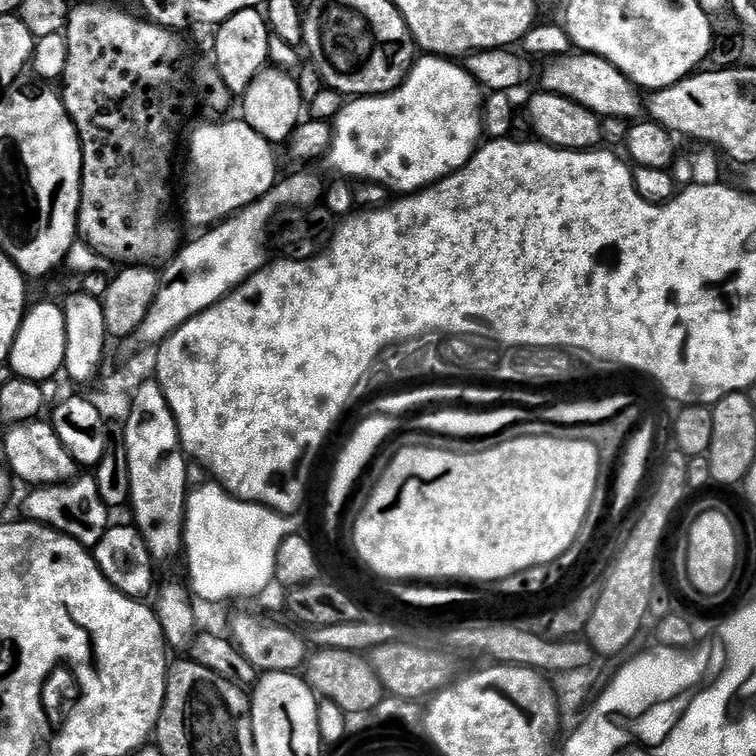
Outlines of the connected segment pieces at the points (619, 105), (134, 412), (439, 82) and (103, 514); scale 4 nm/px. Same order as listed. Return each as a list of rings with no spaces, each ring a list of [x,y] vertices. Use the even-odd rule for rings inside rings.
[[[591,52],[565,54],[545,64],[548,65],[540,76],[539,86],[545,93],[564,96],[573,103],[588,108],[600,118],[631,118],[630,116],[642,112],[642,96],[636,85],[601,56],[593,56]]]
[[[141,379],[132,389],[129,414],[122,424],[126,466],[130,470],[128,504],[137,532],[146,542],[153,561],[179,557],[184,542],[184,506],[188,502],[189,461],[180,446],[174,414],[155,379]]]
[[[424,54],[417,59],[408,71],[408,77],[393,92],[387,92],[385,96],[357,96],[345,103],[331,125],[326,160],[341,172],[341,177],[353,176],[356,180],[369,180],[372,184],[381,184],[396,192],[392,194],[411,194],[465,168],[481,143],[480,136],[480,85],[459,63],[443,56]]]
[[[80,474],[67,484],[45,484],[31,489],[32,492],[24,500],[24,512],[34,524],[44,524],[56,532],[74,538],[84,548],[95,549],[96,543],[106,534],[110,526],[109,508],[104,505],[98,494],[95,475]]]

